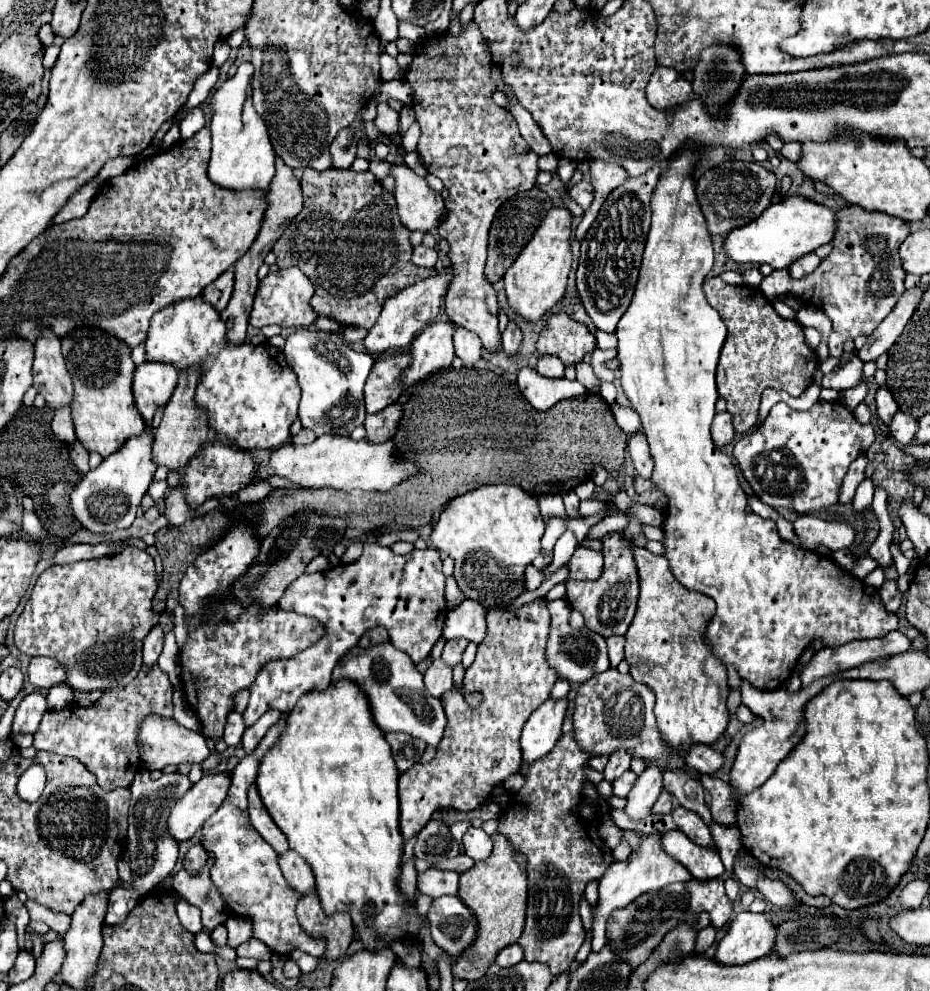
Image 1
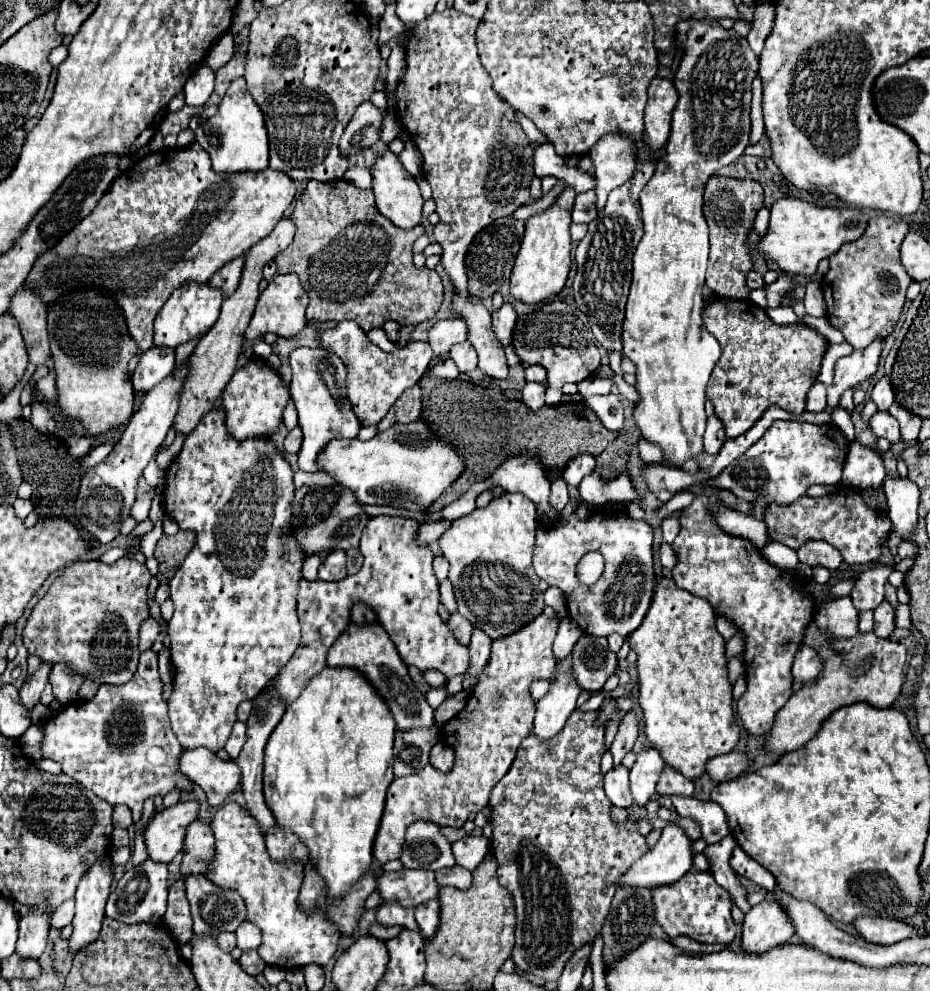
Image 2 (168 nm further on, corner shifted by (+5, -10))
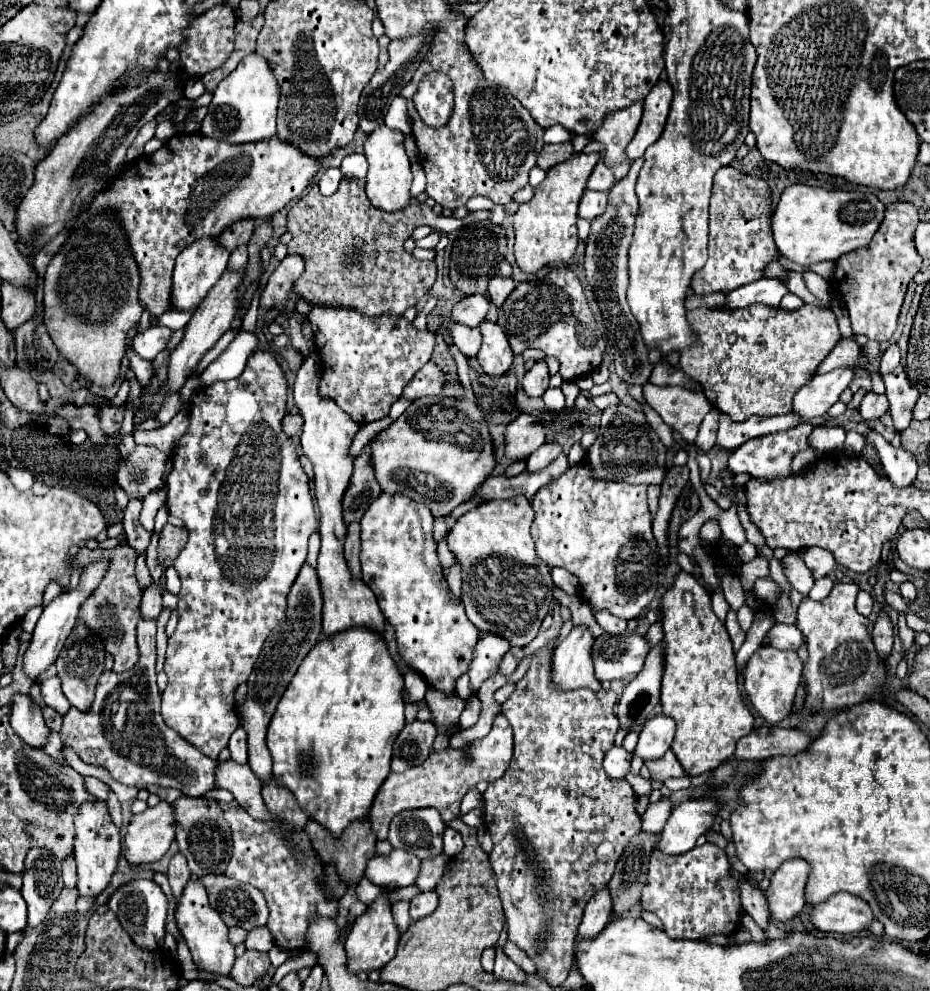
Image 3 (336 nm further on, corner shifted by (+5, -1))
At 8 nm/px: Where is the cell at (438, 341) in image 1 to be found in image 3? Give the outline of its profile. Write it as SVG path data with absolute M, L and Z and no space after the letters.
M474 294L474 296L466 296L462 298L454 308L452 308L452 322L456 324L466 324L466 326L478 326L478 322L482 322L482 318L486 318L488 314L488 306L490 300L482 294Z

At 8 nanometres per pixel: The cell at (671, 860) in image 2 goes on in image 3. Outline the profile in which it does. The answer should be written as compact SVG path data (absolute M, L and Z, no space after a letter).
M708 800L682 802L672 810L654 848L668 856L678 856L692 850L696 840L712 826L716 810L718 808Z

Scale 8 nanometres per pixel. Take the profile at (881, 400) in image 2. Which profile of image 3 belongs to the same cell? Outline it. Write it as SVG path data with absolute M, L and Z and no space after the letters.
M892 344L880 360L880 376L894 372L898 368L898 364L900 364L900 348L898 348L898 344Z

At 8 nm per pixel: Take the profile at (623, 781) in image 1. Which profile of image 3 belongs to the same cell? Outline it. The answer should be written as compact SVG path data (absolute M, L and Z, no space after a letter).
M612 746L604 758L604 770L610 780L622 782L630 772L630 762L632 762L630 752L626 752L622 746Z

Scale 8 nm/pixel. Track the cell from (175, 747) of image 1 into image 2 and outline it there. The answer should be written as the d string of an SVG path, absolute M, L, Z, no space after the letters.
M198 747L184 751L180 757L180 771L208 793L208 805L222 805L230 793L238 791L242 773L234 761L222 761L216 753Z

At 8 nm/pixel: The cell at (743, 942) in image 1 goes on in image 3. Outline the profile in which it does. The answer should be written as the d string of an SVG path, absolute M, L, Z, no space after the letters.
M802 860L786 862L786 866L774 872L768 890L764 890L770 920L788 922L802 912L806 904L804 900L806 878L808 878L808 866Z

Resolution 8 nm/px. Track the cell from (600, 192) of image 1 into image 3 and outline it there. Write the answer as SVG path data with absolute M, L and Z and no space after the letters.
M636 102L634 106L628 106L626 110L618 110L610 114L602 122L602 128L592 136L594 140L606 146L602 162L614 174L616 180L622 180L630 170L632 162L626 156L626 146L634 138L640 118L642 118L642 102Z

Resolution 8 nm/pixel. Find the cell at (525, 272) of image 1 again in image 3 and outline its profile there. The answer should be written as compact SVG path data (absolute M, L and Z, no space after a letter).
M574 154L562 166L548 170L546 180L536 186L534 198L520 204L514 216L514 254L516 264L526 274L538 274L548 264L566 264L578 246L576 234L576 218L578 218L578 202L586 188L586 180L592 168L598 164L600 154Z

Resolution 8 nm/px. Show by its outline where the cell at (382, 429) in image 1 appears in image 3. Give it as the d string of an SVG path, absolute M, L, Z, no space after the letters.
M428 362L428 364L406 384L406 388L404 388L404 392L402 392L402 398L406 398L406 400L418 400L418 398L422 398L422 396L440 394L444 380L446 380L446 378L444 378L444 372L442 372L436 364Z

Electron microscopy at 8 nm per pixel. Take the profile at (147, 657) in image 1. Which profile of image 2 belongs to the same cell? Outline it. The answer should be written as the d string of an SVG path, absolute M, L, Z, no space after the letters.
M148 617L140 627L140 651L148 651L160 633L160 623L154 617Z

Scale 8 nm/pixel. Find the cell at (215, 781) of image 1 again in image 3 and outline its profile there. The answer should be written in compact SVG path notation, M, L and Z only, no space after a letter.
M160 802L154 808L146 808L142 814L134 814L126 830L126 858L132 864L158 862L170 848L176 836L176 812L170 802Z

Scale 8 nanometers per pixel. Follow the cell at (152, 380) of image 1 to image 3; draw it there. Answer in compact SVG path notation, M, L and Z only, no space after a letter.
M154 326L154 328L148 328L144 334L136 334L132 346L142 360L152 362L162 350L168 348L170 338L172 338L172 330L164 326Z

